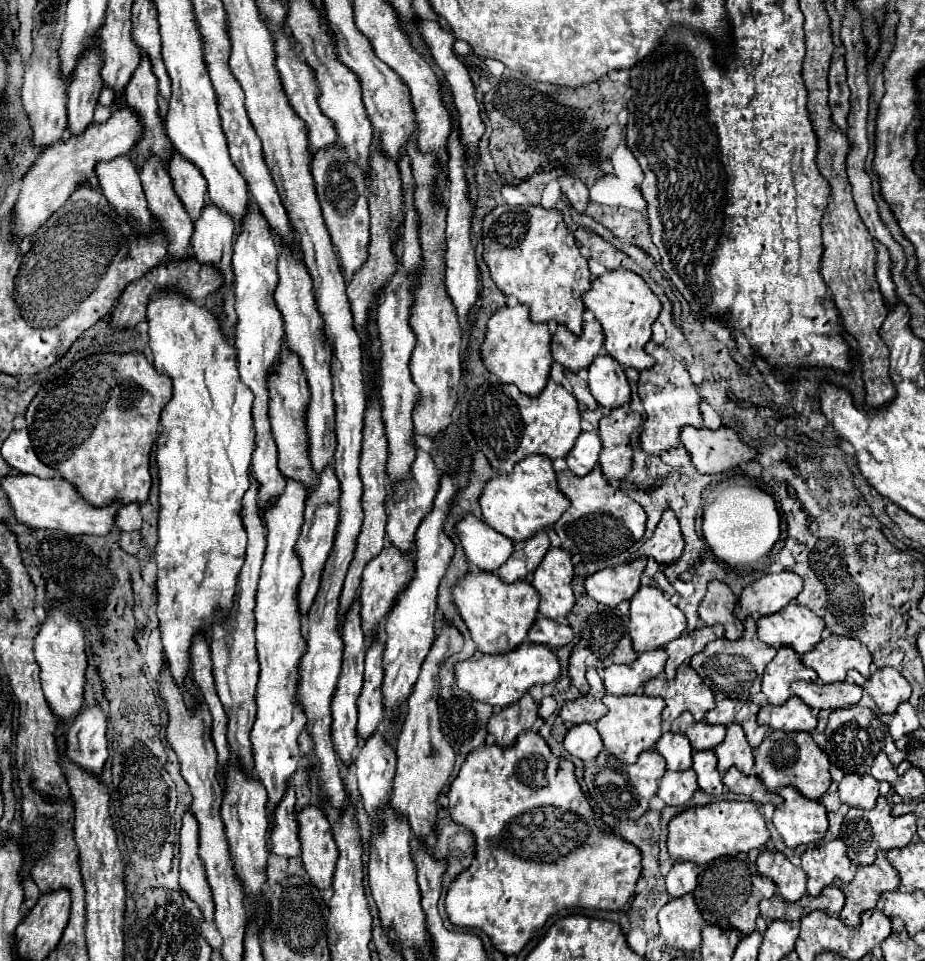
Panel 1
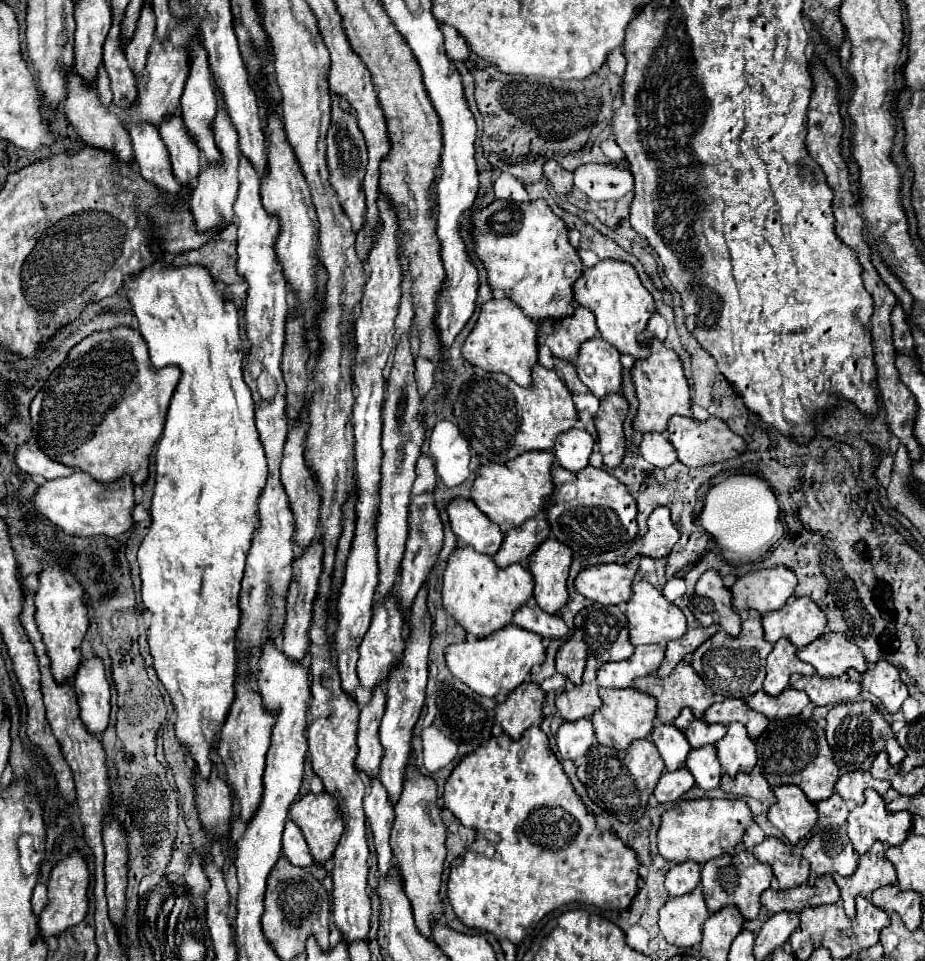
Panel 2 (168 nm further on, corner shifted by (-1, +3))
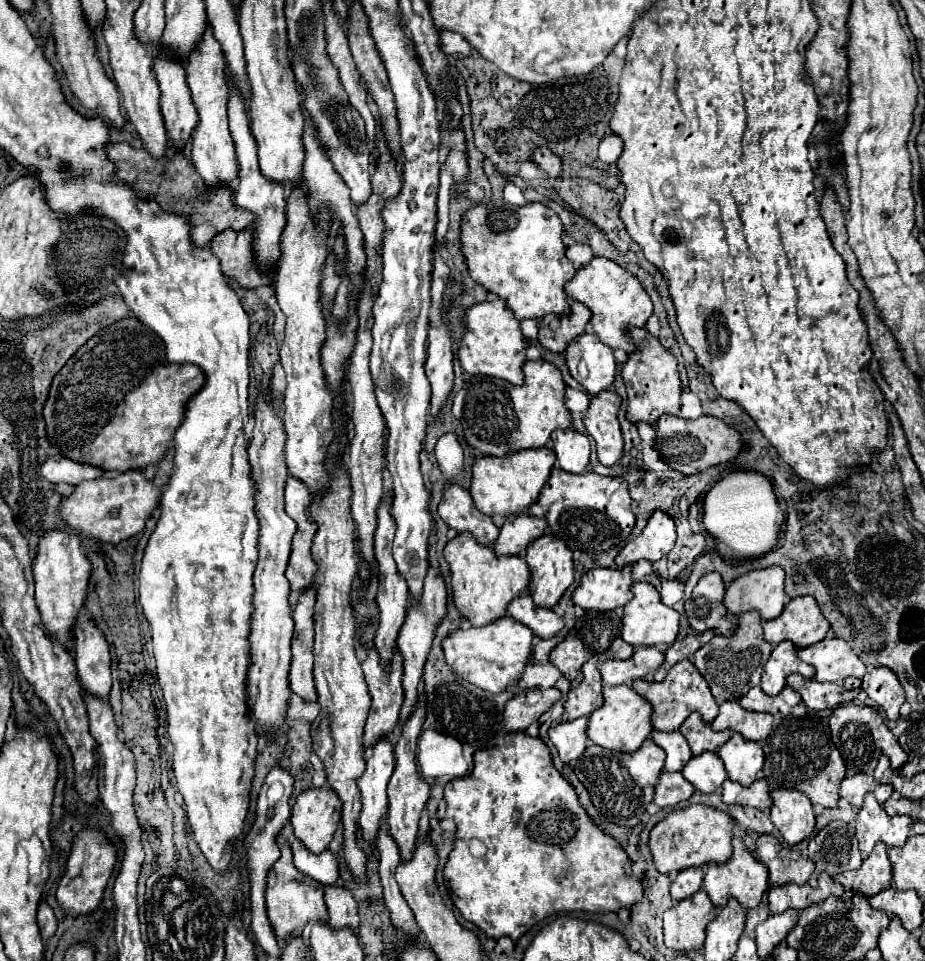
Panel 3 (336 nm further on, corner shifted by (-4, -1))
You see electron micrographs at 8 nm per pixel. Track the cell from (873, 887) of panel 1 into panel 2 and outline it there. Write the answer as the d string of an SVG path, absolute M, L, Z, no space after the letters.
M875 842L861 858L859 866L853 876L843 878L839 874L833 874L833 880L837 882L841 890L841 900L845 914L853 918L855 914L855 896L869 896L873 890L897 884L897 876L893 870L893 864L885 858L885 848L881 842Z

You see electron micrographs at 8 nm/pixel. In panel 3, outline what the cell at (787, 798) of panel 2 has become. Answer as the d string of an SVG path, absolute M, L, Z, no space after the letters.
M780 788L772 790L770 796L774 800L770 820L790 846L802 842L814 832L814 810L810 800L802 792Z

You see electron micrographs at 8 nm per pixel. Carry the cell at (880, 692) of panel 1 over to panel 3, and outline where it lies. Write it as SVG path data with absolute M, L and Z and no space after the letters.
M872 668L862 678L862 688L878 706L882 706L888 720L894 722L898 718L898 710L906 702L906 694L890 668Z

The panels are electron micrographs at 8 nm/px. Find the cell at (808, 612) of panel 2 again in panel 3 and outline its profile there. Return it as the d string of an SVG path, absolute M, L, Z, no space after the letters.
M800 596L790 600L778 618L762 622L762 628L764 640L774 646L792 640L798 648L804 648L820 642L828 634L830 624L812 596Z

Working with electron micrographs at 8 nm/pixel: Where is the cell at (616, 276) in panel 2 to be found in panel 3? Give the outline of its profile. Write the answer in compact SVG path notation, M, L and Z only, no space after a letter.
M594 258L588 266L580 268L576 276L566 284L566 294L592 310L590 324L604 344L608 344L610 348L620 348L626 354L630 354L636 348L630 336L630 328L644 328L646 320L652 314L652 300L634 274L630 274L612 260Z

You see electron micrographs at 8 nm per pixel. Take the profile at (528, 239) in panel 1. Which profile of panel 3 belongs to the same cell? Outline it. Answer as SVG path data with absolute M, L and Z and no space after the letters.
M504 202L476 204L464 212L460 230L462 254L466 256L470 276L488 292L496 292L508 304L508 308L514 312L518 320L542 318L546 314L568 314L570 304L564 294L564 284L574 278L576 268L566 256L566 244L562 242L564 226L560 218L554 214L554 210L538 202L520 208Z

